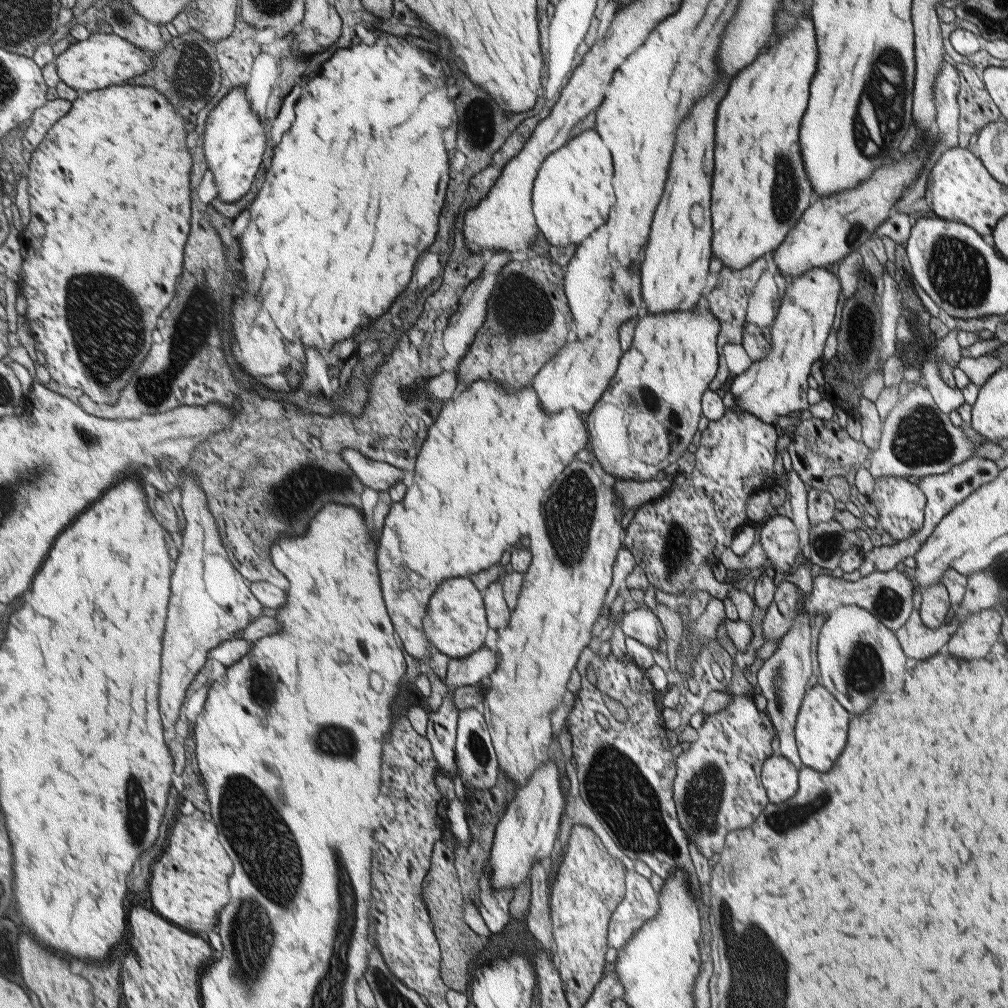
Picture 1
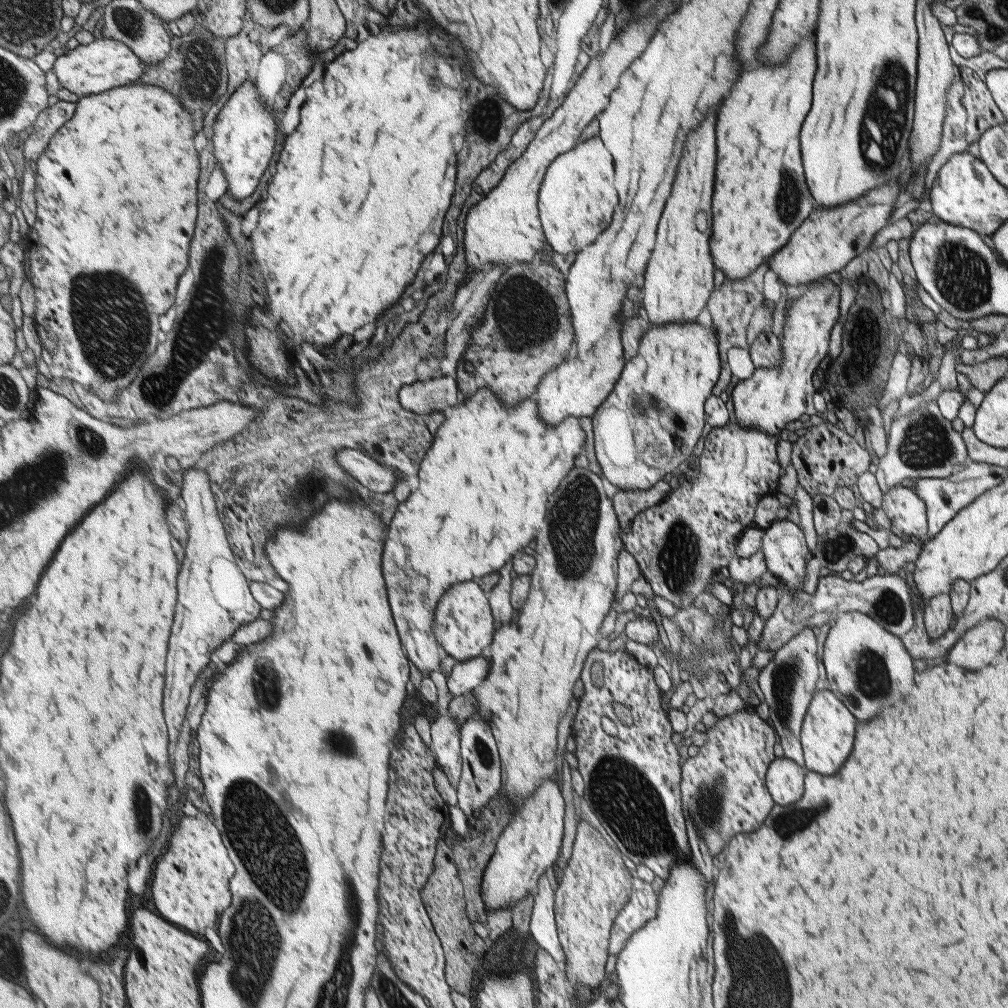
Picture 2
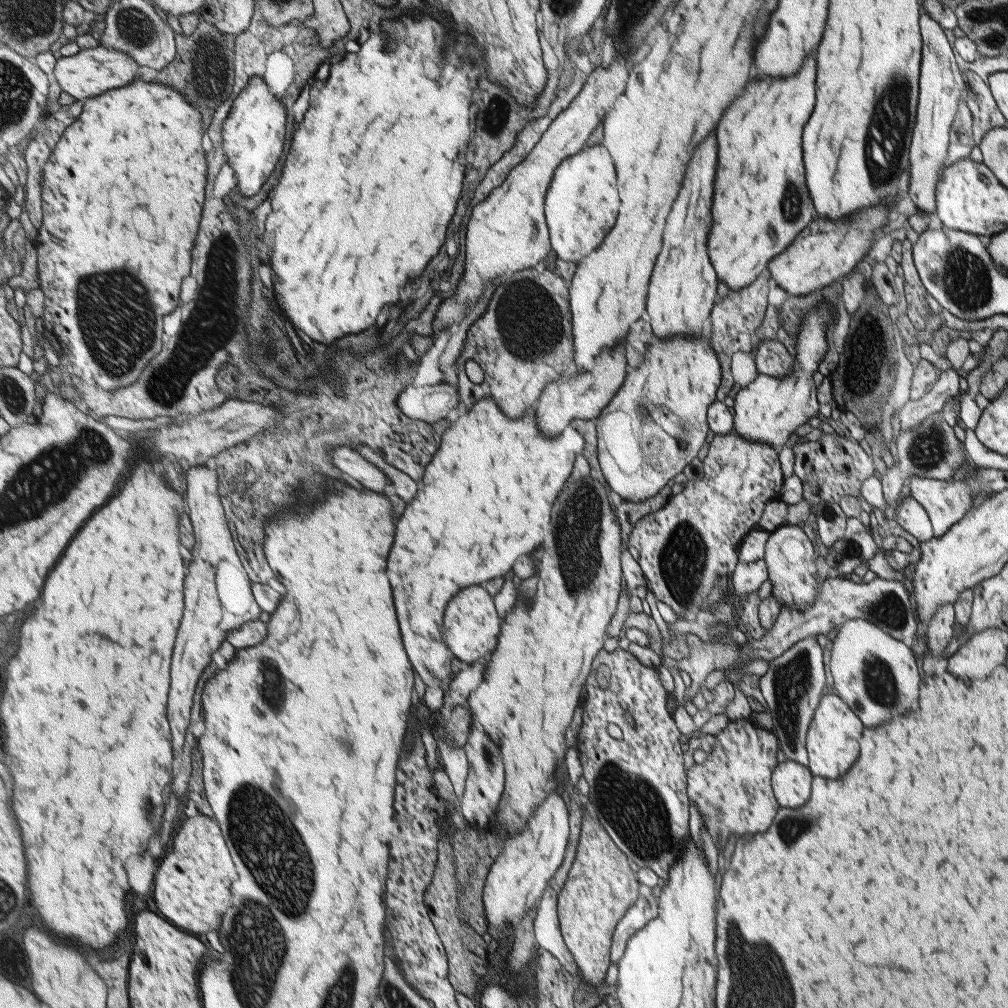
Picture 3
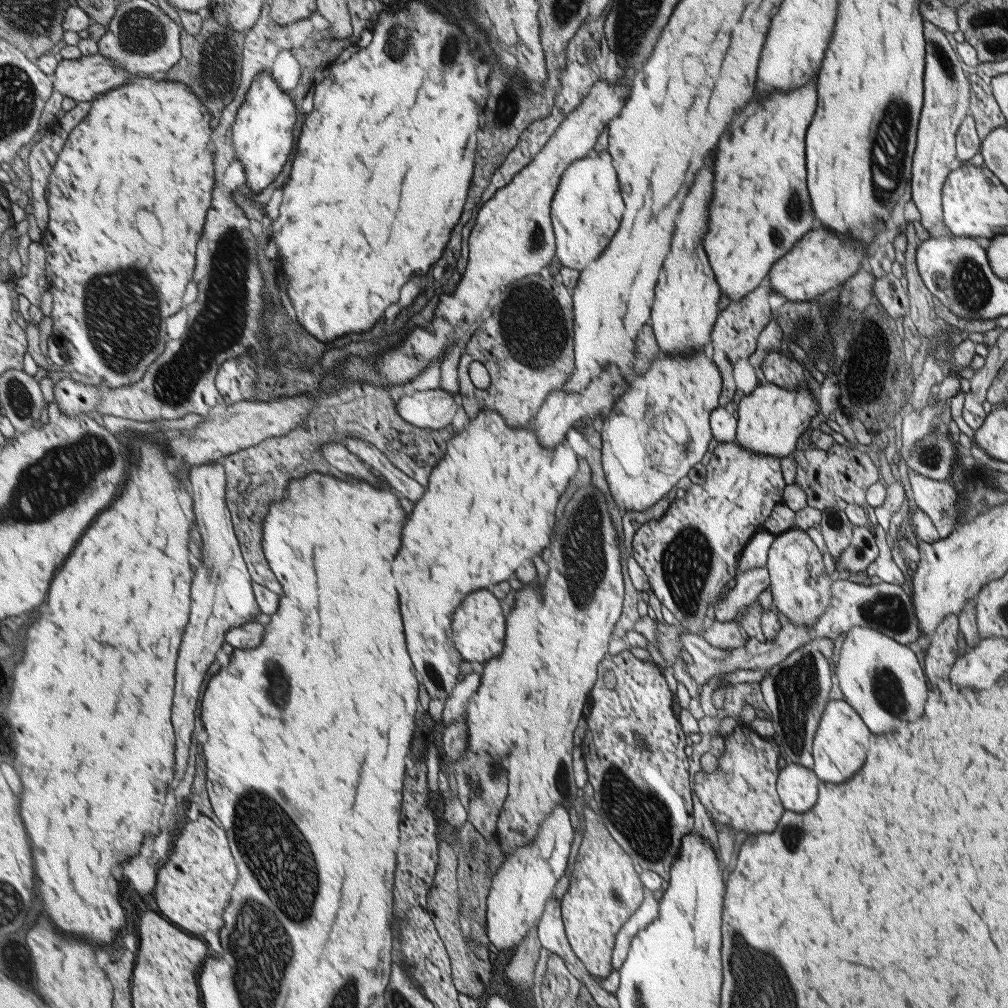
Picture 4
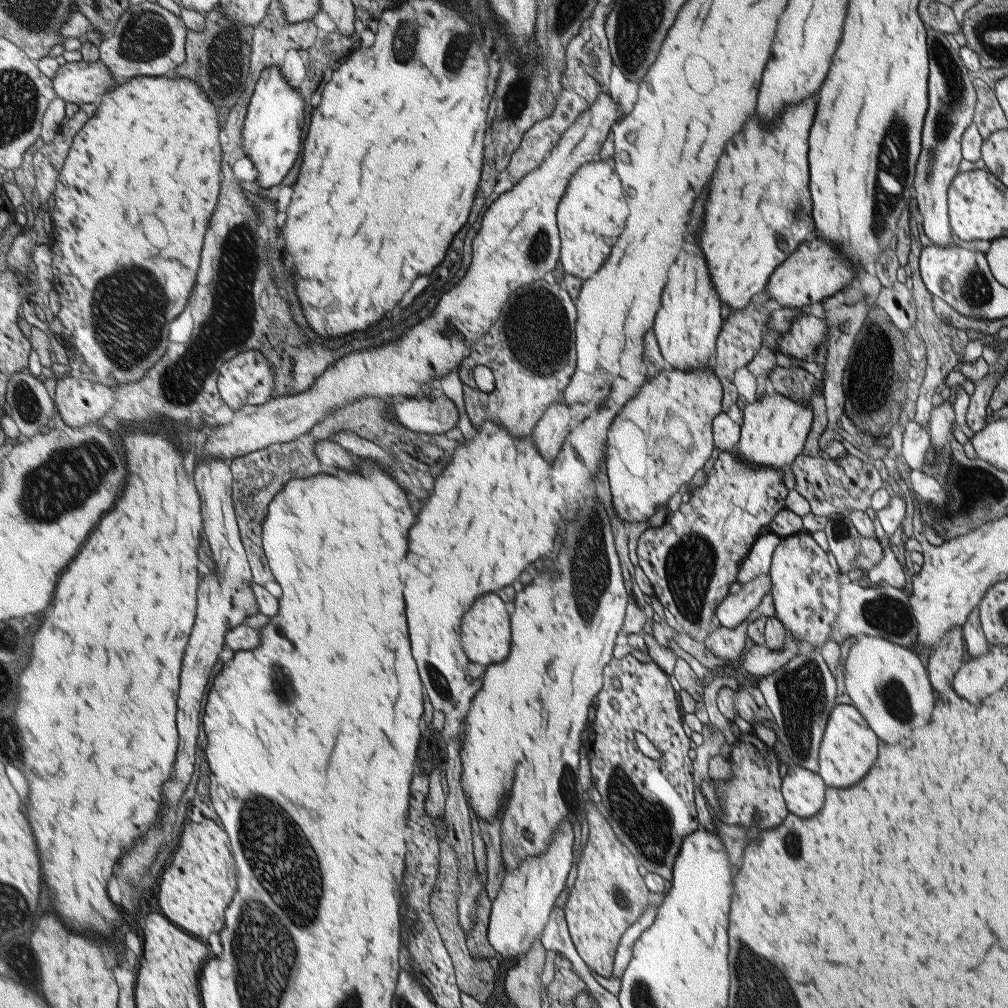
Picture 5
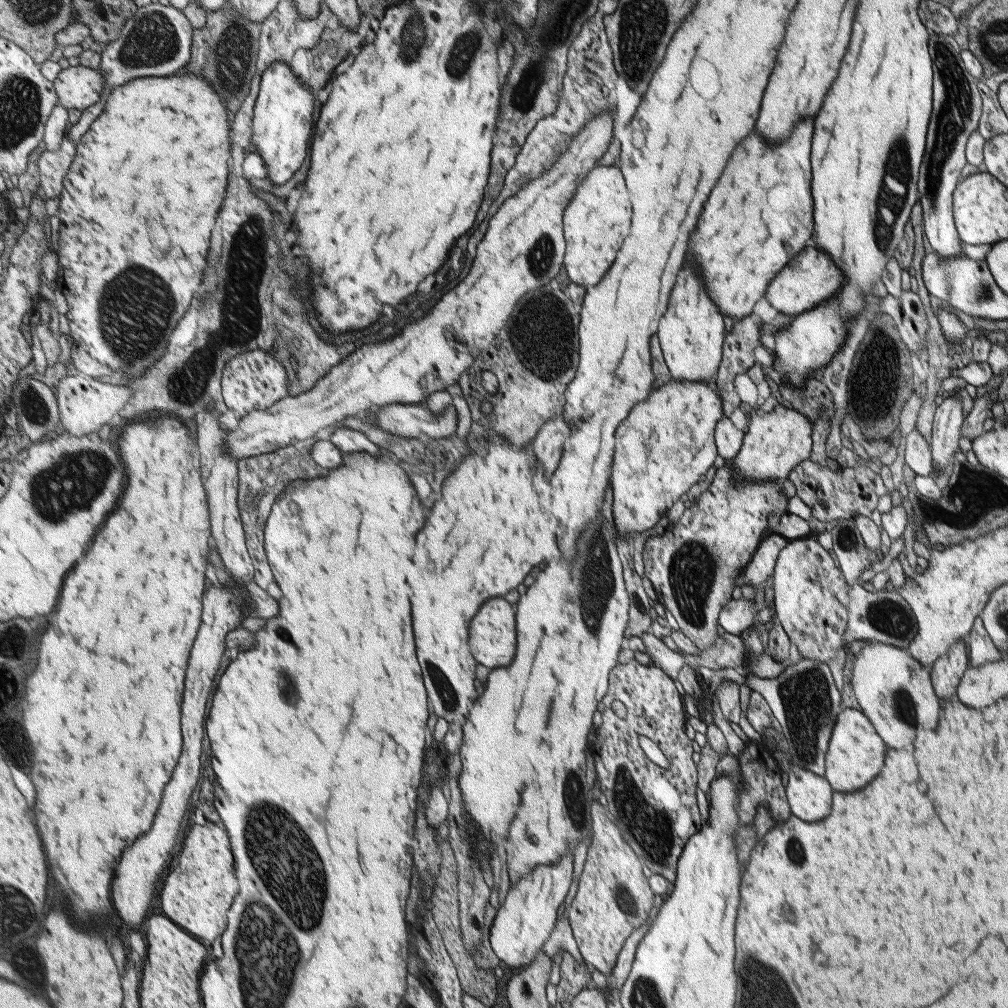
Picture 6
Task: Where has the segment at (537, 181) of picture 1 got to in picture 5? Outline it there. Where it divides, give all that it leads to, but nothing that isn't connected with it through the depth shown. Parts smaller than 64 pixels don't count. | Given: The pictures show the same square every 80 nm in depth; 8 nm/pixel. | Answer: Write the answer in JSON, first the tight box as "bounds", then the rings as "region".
{"bounds":[555,160,627,281],"region":[[[594,160],[581,165],[569,179],[565,194],[558,202],[555,218],[561,238],[559,260],[564,272],[577,276],[582,281],[596,274],[600,266],[620,238],[627,218],[627,204],[623,199],[623,188],[614,172],[614,161]]]}

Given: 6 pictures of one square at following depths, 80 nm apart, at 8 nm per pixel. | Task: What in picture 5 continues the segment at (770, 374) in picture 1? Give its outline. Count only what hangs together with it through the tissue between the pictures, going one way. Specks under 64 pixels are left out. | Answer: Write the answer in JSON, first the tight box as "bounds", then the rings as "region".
{"bounds":[734,392,811,468],"region":[[[778,392],[773,395],[762,394],[753,402],[747,402],[743,410],[743,424],[734,452],[750,466],[783,468],[801,454],[807,432],[811,426],[811,406],[793,402]]]}

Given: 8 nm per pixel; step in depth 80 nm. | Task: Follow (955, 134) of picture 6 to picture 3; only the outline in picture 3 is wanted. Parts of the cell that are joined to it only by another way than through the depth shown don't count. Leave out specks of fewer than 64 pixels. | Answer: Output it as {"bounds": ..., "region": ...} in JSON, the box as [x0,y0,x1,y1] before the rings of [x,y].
{"bounds":[907,10,965,213],"region":[[[919,10],[919,28],[921,28],[921,40],[923,40],[923,48],[921,48],[921,66],[919,66],[918,74],[918,92],[915,122],[911,135],[911,146],[909,146],[909,186],[907,196],[913,201],[916,208],[920,212],[930,213],[935,210],[935,187],[940,179],[940,174],[945,168],[943,162],[947,159],[947,145],[949,142],[949,127],[953,122],[954,113],[957,110],[959,99],[964,100],[965,80],[962,73],[955,64],[954,52],[952,51],[951,38],[944,35],[944,28],[939,27],[937,23],[932,21],[924,10]]]}

